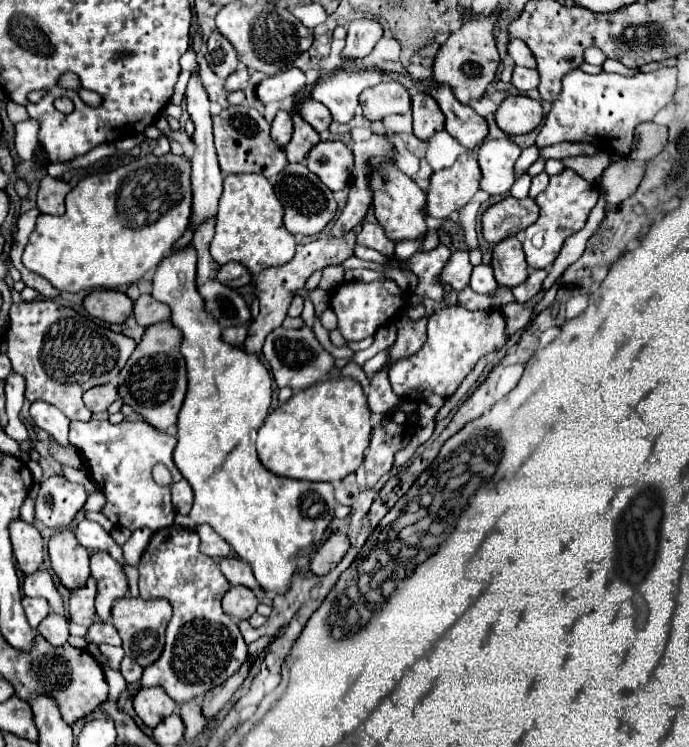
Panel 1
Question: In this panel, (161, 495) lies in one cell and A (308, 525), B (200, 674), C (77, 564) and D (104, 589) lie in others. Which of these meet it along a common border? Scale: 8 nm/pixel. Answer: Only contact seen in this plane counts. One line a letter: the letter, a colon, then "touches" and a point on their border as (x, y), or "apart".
A: touches (172, 459)
B: touches (163, 528)
C: apart
D: apart

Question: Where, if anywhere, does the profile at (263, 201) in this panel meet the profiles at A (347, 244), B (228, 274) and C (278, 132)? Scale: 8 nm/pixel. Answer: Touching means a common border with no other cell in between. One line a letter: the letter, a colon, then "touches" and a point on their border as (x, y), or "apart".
A: touches (279, 264)
B: touches (242, 264)
C: apart

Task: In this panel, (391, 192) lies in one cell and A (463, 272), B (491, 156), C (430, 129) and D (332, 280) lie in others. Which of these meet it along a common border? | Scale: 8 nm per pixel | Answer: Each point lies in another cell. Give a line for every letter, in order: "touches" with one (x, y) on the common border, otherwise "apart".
A: apart
B: apart
C: apart
D: apart

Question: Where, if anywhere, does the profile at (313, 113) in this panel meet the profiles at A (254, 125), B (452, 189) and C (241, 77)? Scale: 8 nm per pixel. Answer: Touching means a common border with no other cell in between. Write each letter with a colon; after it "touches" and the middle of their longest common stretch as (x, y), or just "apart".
A: apart
B: apart
C: apart

